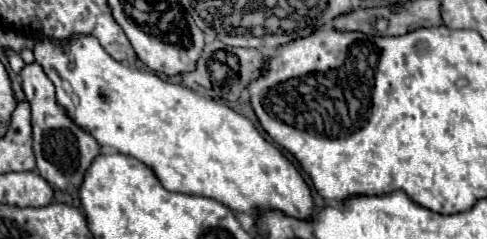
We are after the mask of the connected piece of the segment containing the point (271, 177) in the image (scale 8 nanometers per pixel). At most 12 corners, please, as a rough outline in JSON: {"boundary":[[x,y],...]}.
{"boundary":[[94,36],[34,56],[56,100],[166,190],[312,220],[300,172],[226,104]]}

